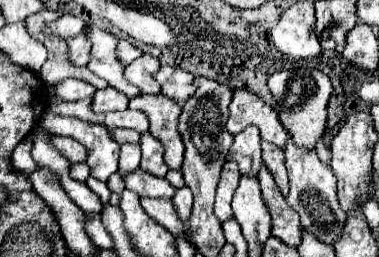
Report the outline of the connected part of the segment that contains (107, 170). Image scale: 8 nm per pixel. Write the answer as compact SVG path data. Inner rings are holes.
M45 112L41 118L41 126L57 136L71 136L79 140L89 152L89 168L91 176L107 182L113 172L117 172L119 160L119 144L111 138L109 130L101 124L89 124L79 118L59 116L53 112Z

